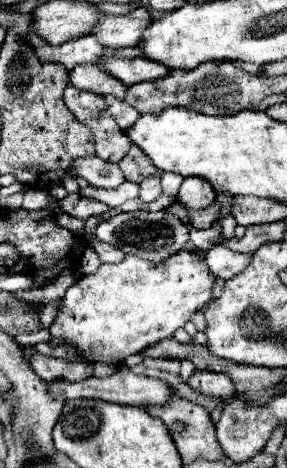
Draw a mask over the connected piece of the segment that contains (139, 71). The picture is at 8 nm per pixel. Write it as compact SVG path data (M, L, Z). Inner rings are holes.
M98 59L102 69L106 69L110 75L120 79L126 85L136 85L142 81L156 81L166 75L170 75L168 67L162 67L162 63L154 63L150 59Z

